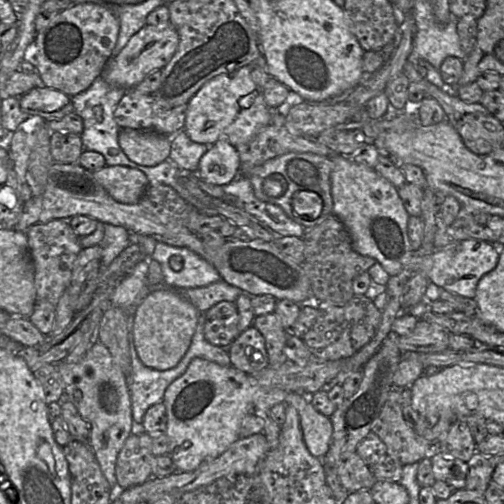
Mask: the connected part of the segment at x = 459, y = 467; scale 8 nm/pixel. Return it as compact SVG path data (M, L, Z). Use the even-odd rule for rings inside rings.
M437 453L431 457L435 480L445 482L454 490L464 489L469 472L467 462L451 455Z

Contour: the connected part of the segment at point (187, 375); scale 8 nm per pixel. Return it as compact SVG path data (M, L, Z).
M192 359L185 373L167 387L163 403L167 413L166 435L172 443L170 457L177 472L194 471L204 462L218 458L240 438L241 422L247 414L254 414L255 409L270 410L278 403L296 408L304 443L313 456L322 459L331 445L331 420L312 406L308 395L276 387L264 388L232 365Z

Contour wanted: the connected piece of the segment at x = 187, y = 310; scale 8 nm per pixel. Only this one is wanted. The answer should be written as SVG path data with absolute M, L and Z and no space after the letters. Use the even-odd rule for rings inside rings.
M166 285L151 292L136 309L133 339L141 362L151 369L165 371L174 368L189 349L200 312L189 301Z

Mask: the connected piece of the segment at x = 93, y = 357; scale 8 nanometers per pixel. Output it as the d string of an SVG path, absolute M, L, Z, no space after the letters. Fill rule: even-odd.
M96 342L78 363L67 363L65 360L56 364L64 382L64 398L70 400L81 417L90 424L89 443L101 471L113 488L117 485L116 461L126 439L133 433L133 418L128 377L114 363L107 347ZM102 385L113 386L119 397L115 412L108 412L101 404L100 390Z

